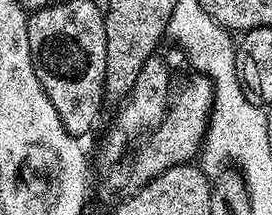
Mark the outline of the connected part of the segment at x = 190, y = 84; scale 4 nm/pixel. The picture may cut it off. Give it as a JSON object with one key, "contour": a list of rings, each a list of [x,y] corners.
{"contour":[[[189,72],[185,83],[172,91],[165,119],[149,131],[136,147],[137,159],[129,170],[129,182],[133,188],[146,186],[151,179],[158,178],[173,166],[192,163],[205,141],[205,131],[209,129],[209,115],[212,112],[213,81],[206,74]]]}

